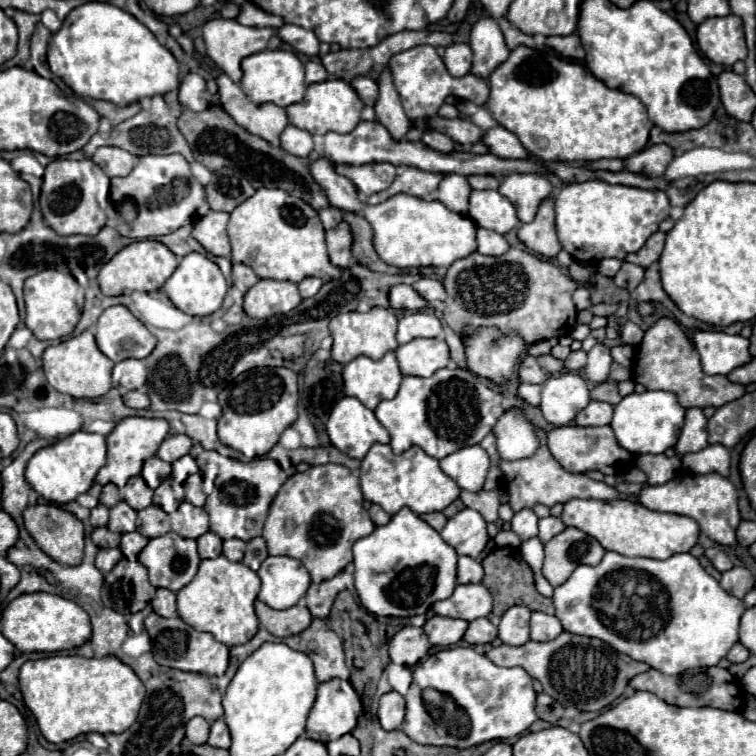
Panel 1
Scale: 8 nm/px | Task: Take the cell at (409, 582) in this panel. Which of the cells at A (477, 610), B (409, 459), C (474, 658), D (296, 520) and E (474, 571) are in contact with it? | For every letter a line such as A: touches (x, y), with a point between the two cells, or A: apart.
A: touches (444, 599)
B: touches (406, 507)
C: apart
D: touches (355, 541)
E: touches (456, 570)

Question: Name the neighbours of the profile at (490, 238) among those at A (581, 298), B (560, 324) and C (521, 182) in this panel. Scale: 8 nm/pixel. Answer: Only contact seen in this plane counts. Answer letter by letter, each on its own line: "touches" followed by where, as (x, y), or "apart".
A: apart
B: touches (492, 255)
C: apart

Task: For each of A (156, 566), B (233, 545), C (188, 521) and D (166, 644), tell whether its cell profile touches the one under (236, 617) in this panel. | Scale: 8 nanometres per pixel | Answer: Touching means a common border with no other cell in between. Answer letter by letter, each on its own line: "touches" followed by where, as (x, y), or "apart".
A: touches (192, 578)
B: touches (229, 559)
C: apart
D: touches (203, 631)

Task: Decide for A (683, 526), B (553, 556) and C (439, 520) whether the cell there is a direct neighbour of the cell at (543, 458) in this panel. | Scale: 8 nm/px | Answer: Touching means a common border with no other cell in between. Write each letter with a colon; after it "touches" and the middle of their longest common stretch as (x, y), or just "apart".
A: touches (600, 499)
B: apart
C: apart

